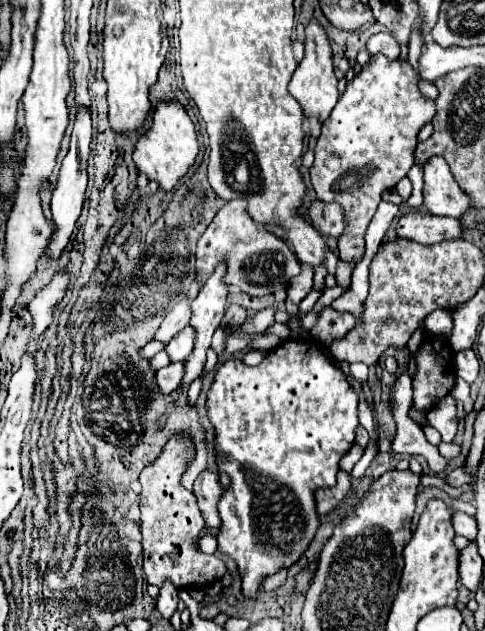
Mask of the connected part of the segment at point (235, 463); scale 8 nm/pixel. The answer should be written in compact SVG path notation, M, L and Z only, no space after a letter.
M296 339L296 343L286 341L286 343L280 343L276 349L268 351L268 355L264 357L264 361L258 367L250 367L240 359L226 361L216 373L216 379L214 379L214 383L208 391L208 403L206 405L208 405L208 419L210 419L210 423L214 425L214 429L218 433L216 435L218 469L232 479L232 485L228 487L228 491L222 495L222 499L218 503L218 511L220 511L220 519L222 519L222 527L220 527L218 537L216 537L218 539L218 551L230 555L238 563L238 569L242 573L242 589L248 597L254 597L260 583L262 583L262 577L266 577L270 573L276 573L282 567L290 567L308 549L308 543L312 541L312 537L318 529L318 523L320 523L318 517L316 517L316 511L314 511L314 491L318 487L332 487L334 485L334 479L336 479L336 473L338 473L338 461L352 447L354 431L358 427L358 411L356 411L358 395L348 385L348 381L344 379L342 371L334 365L334 361L328 359L322 353L320 345L316 345L312 339L308 339L308 341Z

